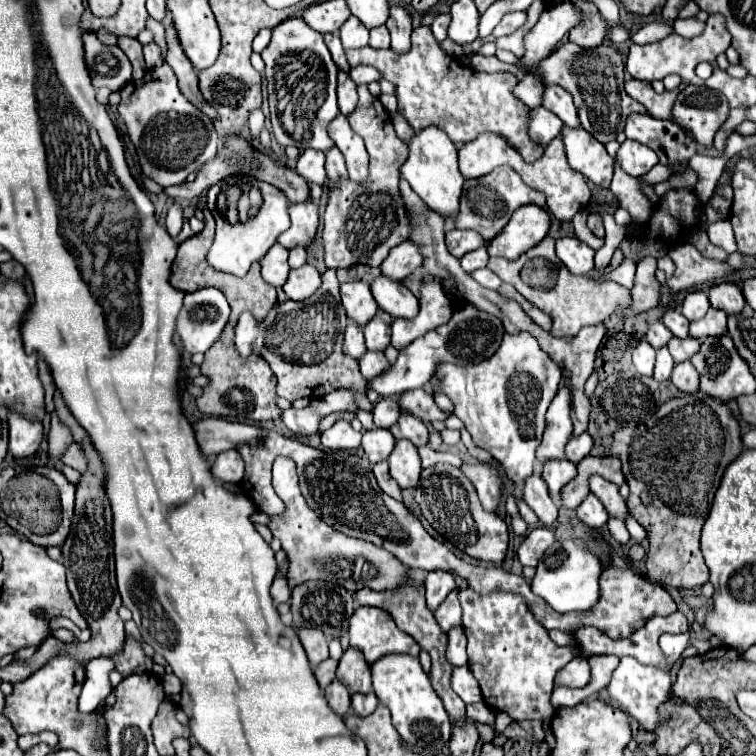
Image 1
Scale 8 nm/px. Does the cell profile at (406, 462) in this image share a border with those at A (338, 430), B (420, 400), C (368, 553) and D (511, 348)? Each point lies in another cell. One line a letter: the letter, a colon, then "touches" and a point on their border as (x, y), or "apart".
A: apart
B: apart
C: apart
D: apart

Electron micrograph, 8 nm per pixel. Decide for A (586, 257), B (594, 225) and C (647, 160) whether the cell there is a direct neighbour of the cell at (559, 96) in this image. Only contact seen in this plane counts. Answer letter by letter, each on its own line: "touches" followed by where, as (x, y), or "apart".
A: apart
B: apart
C: apart

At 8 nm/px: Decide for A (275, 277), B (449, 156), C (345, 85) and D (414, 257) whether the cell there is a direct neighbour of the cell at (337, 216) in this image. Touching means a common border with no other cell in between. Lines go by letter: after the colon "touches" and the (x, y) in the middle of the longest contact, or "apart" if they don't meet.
A: apart
B: touches (404, 160)
C: touches (357, 100)
D: touches (392, 248)

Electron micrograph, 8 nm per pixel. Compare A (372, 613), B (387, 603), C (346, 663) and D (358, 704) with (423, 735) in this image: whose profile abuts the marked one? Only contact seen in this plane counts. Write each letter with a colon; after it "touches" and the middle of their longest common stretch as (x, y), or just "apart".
A: touches (395, 652)
B: touches (441, 700)
C: touches (371, 678)
D: touches (376, 696)

